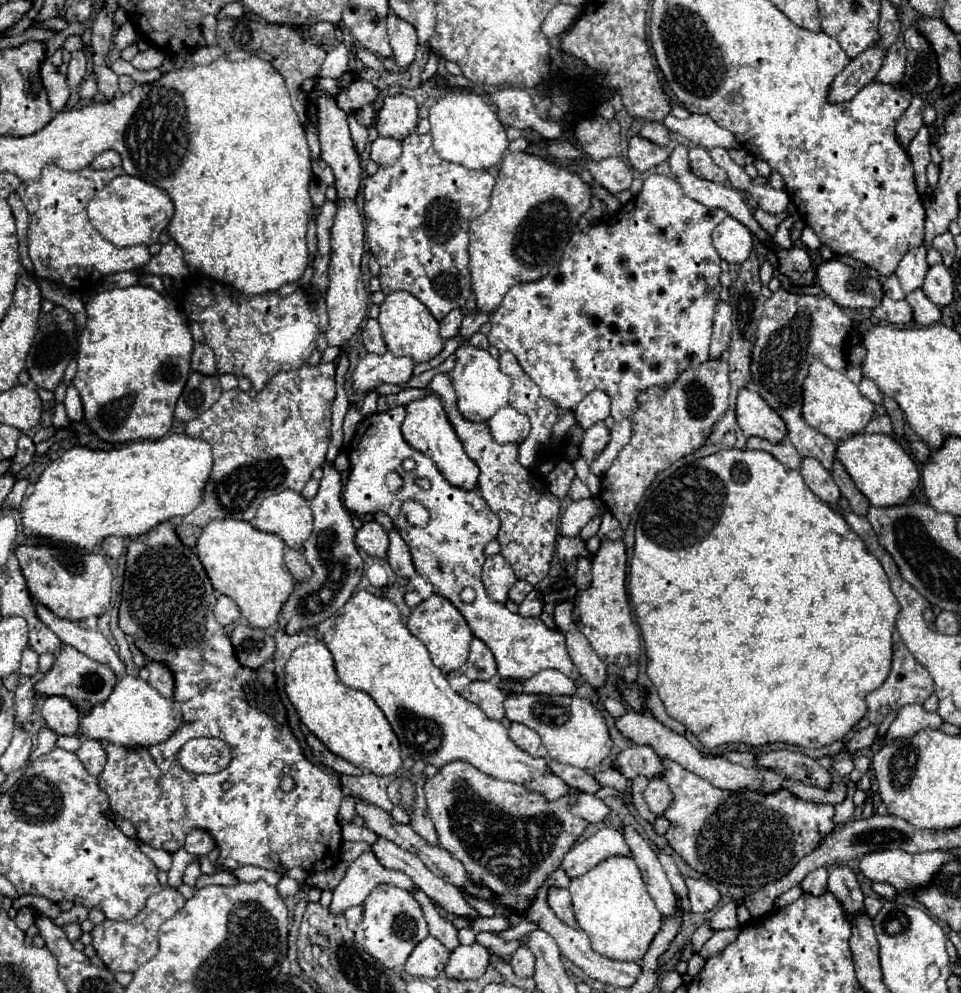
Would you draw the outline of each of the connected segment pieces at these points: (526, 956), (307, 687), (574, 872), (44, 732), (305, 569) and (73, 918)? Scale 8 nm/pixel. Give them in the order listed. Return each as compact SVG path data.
M520 947L512 955L510 965L512 965L512 969L514 969L514 973L518 977L532 977L534 975L534 957L532 957L532 951L526 949L526 947Z
M322 641L298 647L286 663L286 693L302 723L338 757L358 765L366 773L392 775L400 769L400 741L374 699L346 687L334 669L334 659Z
M612 827L598 829L592 837L576 843L562 863L568 877L580 877L586 871L590 871L600 861L612 857L612 855L630 855L630 849L624 841L622 831Z
M42 727L42 729L38 731L38 747L32 751L30 761L34 761L34 759L38 759L40 755L48 753L48 751L50 751L50 749L56 745L56 739L58 739L58 735L56 735L52 729Z
M286 547L284 549L284 561L286 561L286 567L290 569L290 573L294 575L296 581L308 581L312 577L312 567L308 565L302 551Z
M74 905L70 911L66 911L64 915L56 917L54 923L56 923L58 927L64 927L64 925L68 925L68 923L82 923L84 919L88 919L88 909L82 907L82 905Z

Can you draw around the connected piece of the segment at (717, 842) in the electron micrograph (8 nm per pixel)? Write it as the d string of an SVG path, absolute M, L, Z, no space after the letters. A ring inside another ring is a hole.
M662 759L662 775L664 783L672 789L672 803L664 811L664 817L670 821L670 827L666 831L668 845L698 873L730 885L748 885L748 887L762 887L768 885L780 877L784 877L804 855L812 853L820 841L822 835L830 833L834 829L834 805L828 803L812 803L798 799L794 793L780 789L774 793L762 793L762 791L722 791L714 787L708 779L686 771L678 763L670 759Z

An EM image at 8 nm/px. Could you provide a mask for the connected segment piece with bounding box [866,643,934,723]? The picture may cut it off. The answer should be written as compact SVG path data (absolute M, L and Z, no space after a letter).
M896 643L894 645L892 669L890 669L888 679L882 683L880 689L876 689L876 691L872 691L872 693L866 695L866 703L870 705L868 707L868 719L870 719L870 723L882 723L882 719L886 717L888 711L898 711L900 707L910 705L910 703L924 703L932 693L934 693L932 677L924 669L924 665L920 665L912 657L912 653L906 649L904 643Z

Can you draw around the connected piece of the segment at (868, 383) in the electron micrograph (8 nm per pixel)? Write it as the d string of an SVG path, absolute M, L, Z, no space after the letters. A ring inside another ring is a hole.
M862 379L860 381L860 393L864 395L864 397L868 397L872 403L876 403L876 405L882 405L882 393L880 393L880 389L878 389L878 385L872 381L872 379Z

